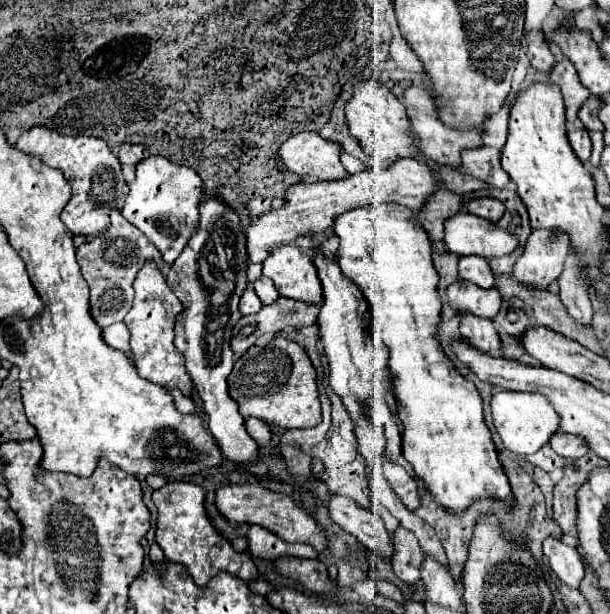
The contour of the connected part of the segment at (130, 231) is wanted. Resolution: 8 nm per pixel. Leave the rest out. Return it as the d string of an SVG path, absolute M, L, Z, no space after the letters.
M112 209L108 229L104 233L98 233L94 239L82 243L76 251L82 275L90 285L90 317L102 329L122 321L124 315L130 311L132 281L144 261L154 259L158 265L162 265L160 251L156 251L156 247L144 237L144 233L140 233L140 229L126 221L118 209Z

